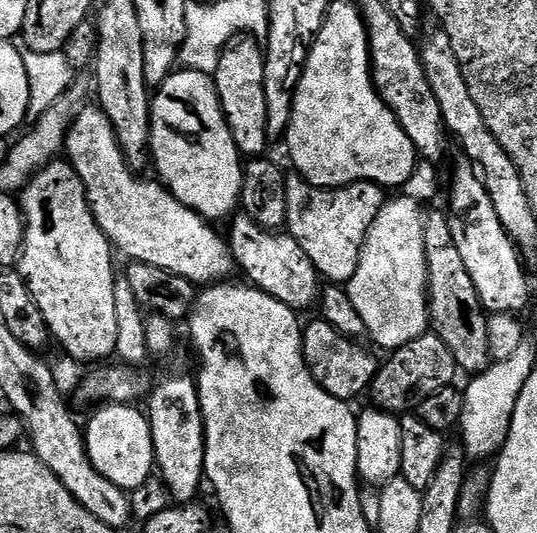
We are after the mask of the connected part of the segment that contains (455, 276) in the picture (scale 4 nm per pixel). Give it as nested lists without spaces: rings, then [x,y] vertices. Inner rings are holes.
[[[444,212],[428,214],[425,217],[425,258],[429,267],[429,324],[443,343],[455,355],[455,363],[462,374],[476,375],[487,371],[493,364],[489,342],[489,317],[481,305],[467,275],[467,267],[459,256],[459,247],[451,235],[449,217]]]

